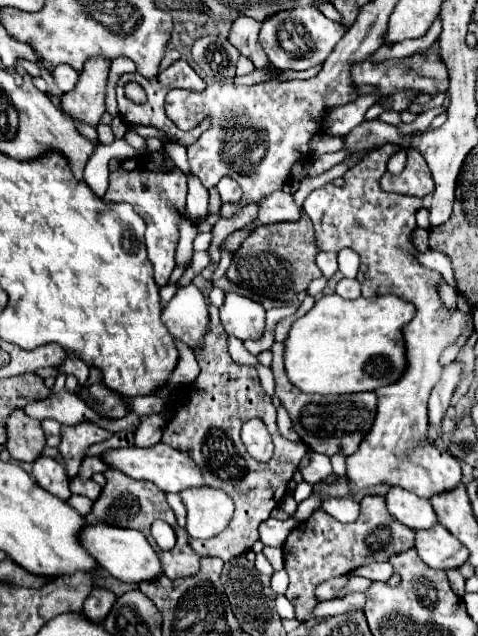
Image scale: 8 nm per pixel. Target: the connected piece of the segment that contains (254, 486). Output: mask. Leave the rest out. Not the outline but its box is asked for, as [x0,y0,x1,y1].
[163,306,307,562]

